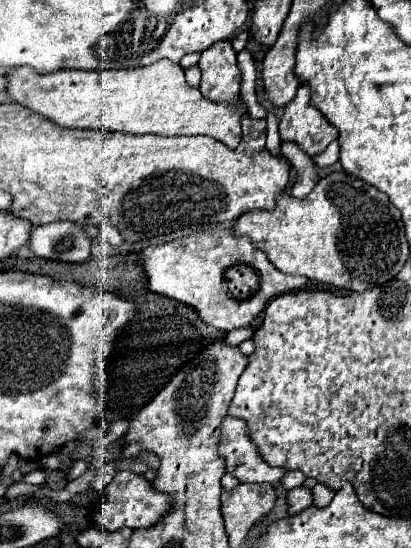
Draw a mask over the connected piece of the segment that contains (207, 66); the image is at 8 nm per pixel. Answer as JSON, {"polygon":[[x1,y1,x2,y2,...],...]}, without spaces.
{"polygon":[[219,41,201,53,201,93,215,103,239,99,241,71,235,61,235,51,229,41]]}

